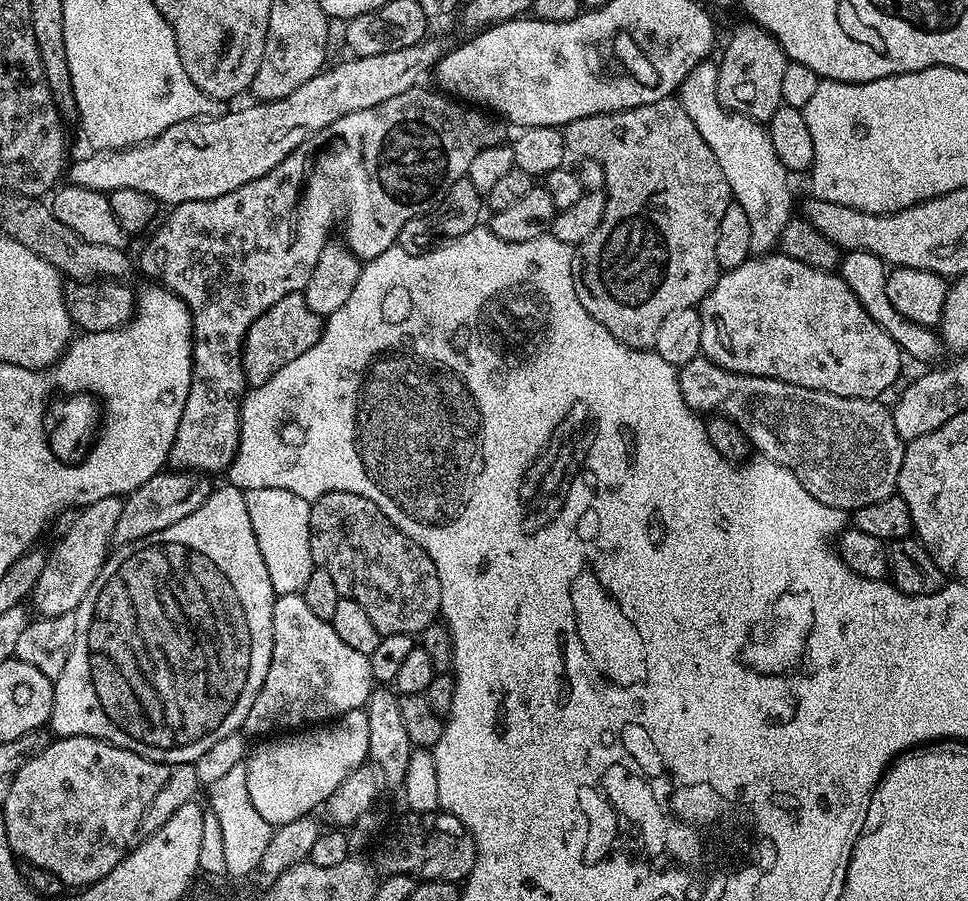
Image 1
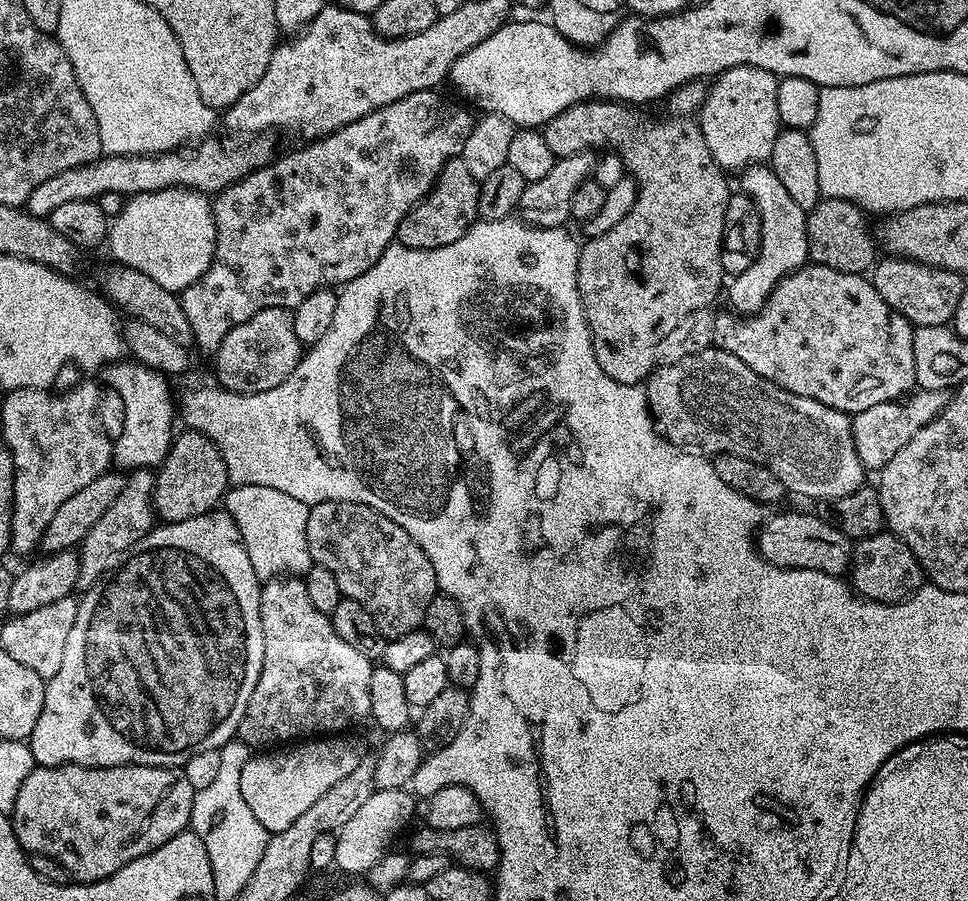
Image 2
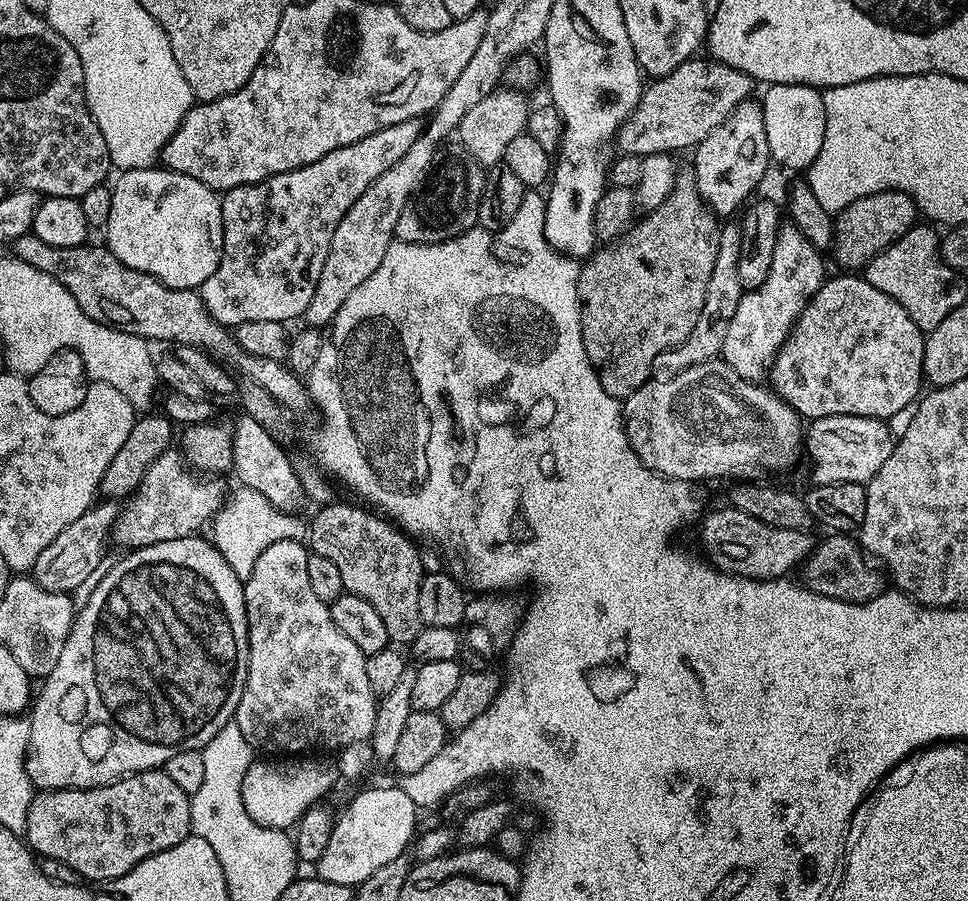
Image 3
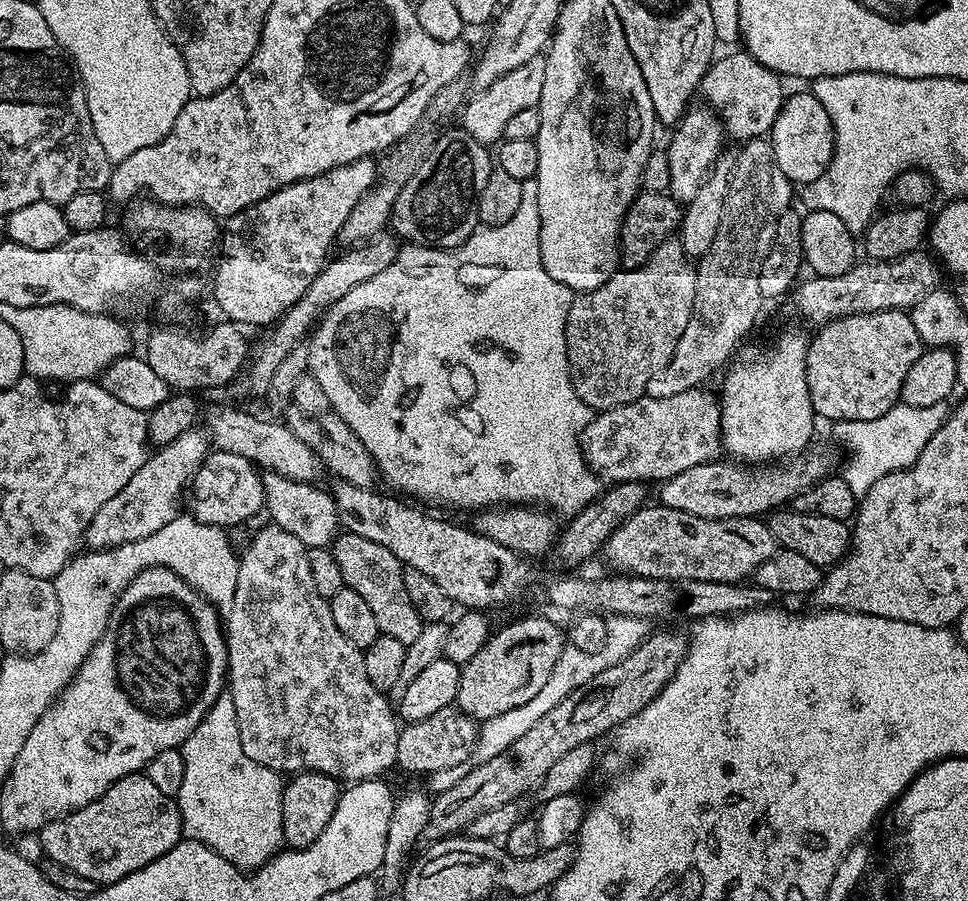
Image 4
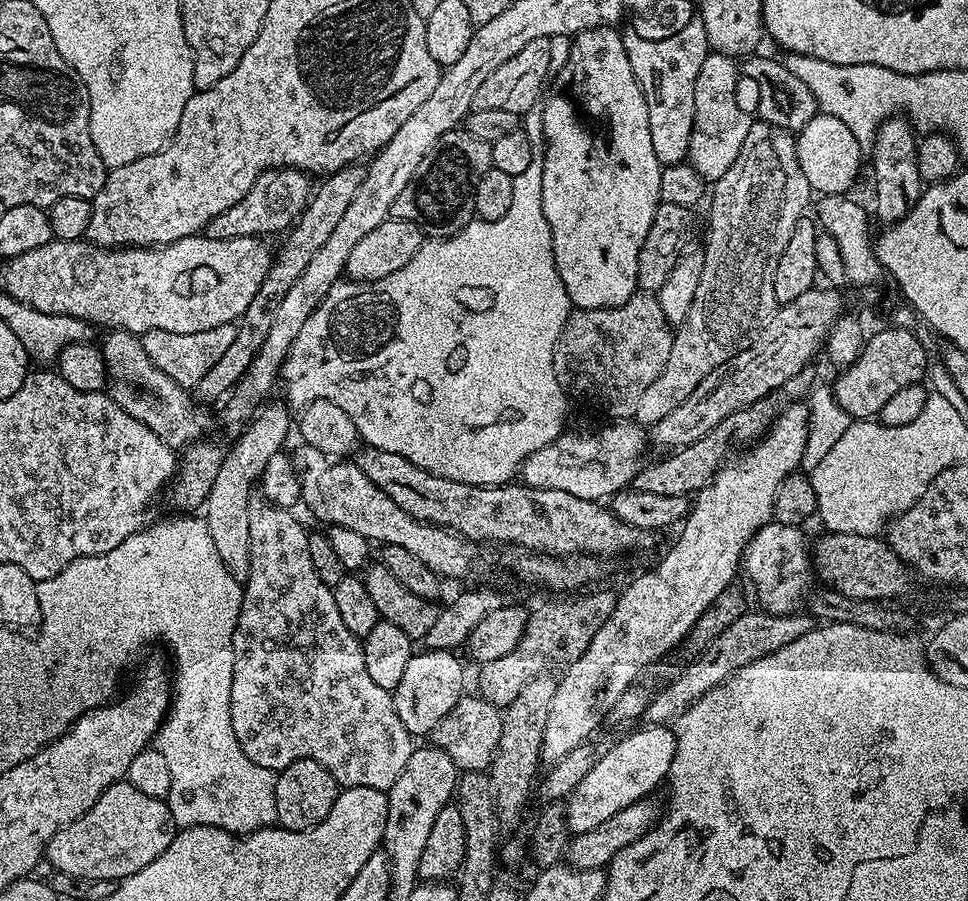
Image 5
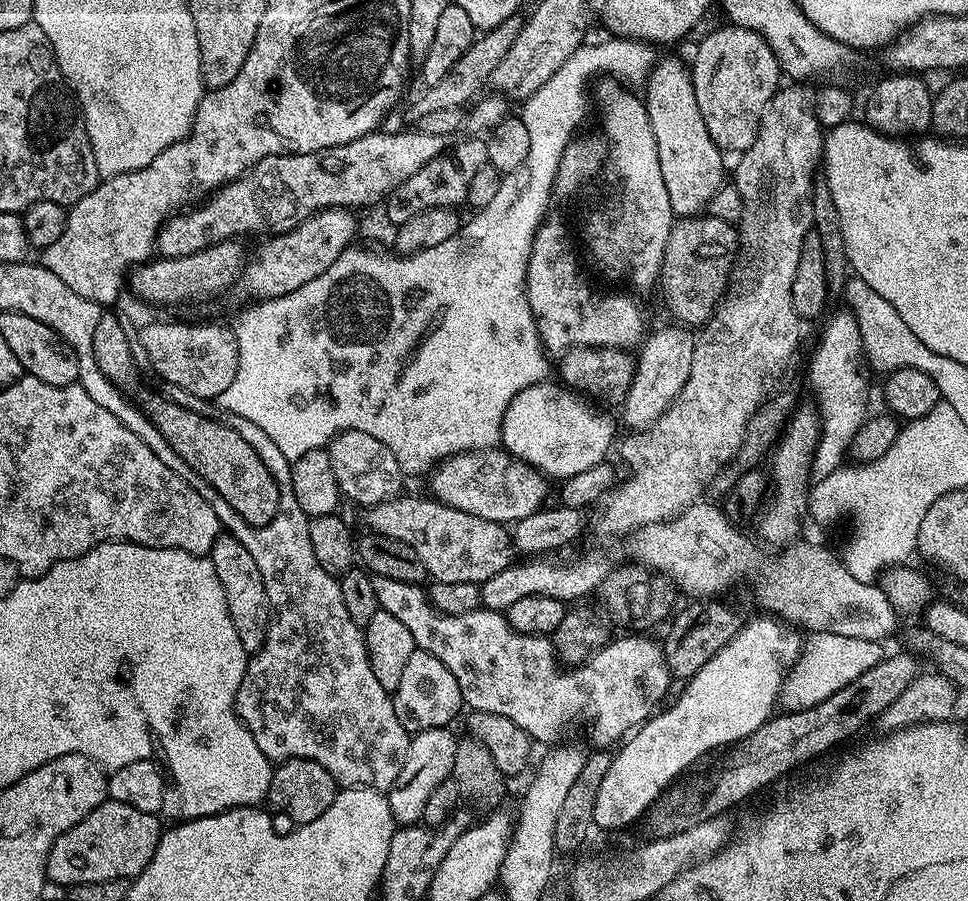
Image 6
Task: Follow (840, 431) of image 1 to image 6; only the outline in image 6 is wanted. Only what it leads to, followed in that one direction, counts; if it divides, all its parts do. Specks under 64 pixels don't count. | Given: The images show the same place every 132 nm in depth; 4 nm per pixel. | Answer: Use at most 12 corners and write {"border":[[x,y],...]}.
{"border":[[507,450],[437,467],[452,507],[505,526],[543,509],[544,472]]}

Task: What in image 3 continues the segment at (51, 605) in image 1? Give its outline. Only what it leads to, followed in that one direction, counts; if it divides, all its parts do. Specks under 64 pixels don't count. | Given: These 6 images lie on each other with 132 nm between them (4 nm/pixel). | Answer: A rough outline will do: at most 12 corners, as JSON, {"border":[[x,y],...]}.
{"border":[[179,447],[158,454],[119,509],[131,550],[197,535],[225,505],[223,479]]}

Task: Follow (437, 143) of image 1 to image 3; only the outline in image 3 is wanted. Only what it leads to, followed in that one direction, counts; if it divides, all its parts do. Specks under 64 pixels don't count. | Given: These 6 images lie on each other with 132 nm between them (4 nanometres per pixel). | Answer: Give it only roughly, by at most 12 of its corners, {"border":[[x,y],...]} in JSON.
{"border":[[419,119],[220,196],[198,289],[233,330],[299,321],[346,210]]}

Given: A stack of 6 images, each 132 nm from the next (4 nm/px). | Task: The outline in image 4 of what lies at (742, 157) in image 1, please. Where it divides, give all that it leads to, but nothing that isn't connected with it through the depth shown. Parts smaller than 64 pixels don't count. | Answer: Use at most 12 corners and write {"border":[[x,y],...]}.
{"border":[[788,328],[727,369],[723,451],[764,466],[803,453],[818,417],[809,333]]}

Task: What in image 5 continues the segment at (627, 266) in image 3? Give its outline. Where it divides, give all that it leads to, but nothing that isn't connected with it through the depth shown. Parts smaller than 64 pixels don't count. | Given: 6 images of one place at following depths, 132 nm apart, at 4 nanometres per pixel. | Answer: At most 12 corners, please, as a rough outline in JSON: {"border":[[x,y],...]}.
{"border":[[652,294],[573,311],[552,375],[608,418],[632,418],[670,358]]}

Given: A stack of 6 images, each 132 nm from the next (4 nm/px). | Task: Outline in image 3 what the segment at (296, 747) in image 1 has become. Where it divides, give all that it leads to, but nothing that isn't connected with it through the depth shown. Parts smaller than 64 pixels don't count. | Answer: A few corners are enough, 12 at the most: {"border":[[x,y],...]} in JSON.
{"border":[[312,754],[256,758],[246,814],[291,829],[338,784]]}

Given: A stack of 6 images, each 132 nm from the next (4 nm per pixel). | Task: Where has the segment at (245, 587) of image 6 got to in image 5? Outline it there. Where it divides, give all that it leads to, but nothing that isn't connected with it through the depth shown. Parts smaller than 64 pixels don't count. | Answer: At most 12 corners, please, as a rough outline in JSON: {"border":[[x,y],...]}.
{"border":[[266,407],[225,451],[202,508],[230,574],[248,579],[252,486],[290,430]]}

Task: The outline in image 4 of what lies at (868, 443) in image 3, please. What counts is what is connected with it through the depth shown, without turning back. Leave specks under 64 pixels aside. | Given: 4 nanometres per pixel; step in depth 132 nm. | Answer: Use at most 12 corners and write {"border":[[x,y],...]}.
{"border":[[717,458],[659,485],[707,520],[760,518],[829,475],[826,461]]}

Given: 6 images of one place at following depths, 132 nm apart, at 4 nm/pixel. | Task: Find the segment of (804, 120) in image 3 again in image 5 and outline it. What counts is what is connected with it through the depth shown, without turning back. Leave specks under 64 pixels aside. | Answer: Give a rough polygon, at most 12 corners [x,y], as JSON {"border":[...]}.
{"border":[[817,114],[795,133],[813,193],[838,196],[862,146],[842,118]]}

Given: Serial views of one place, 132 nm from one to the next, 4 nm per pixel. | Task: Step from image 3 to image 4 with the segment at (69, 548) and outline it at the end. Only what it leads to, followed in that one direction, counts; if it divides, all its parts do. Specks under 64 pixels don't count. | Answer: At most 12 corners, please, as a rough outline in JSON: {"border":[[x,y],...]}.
{"border":[[210,440],[157,447],[94,514],[89,549],[162,530],[181,511]]}

